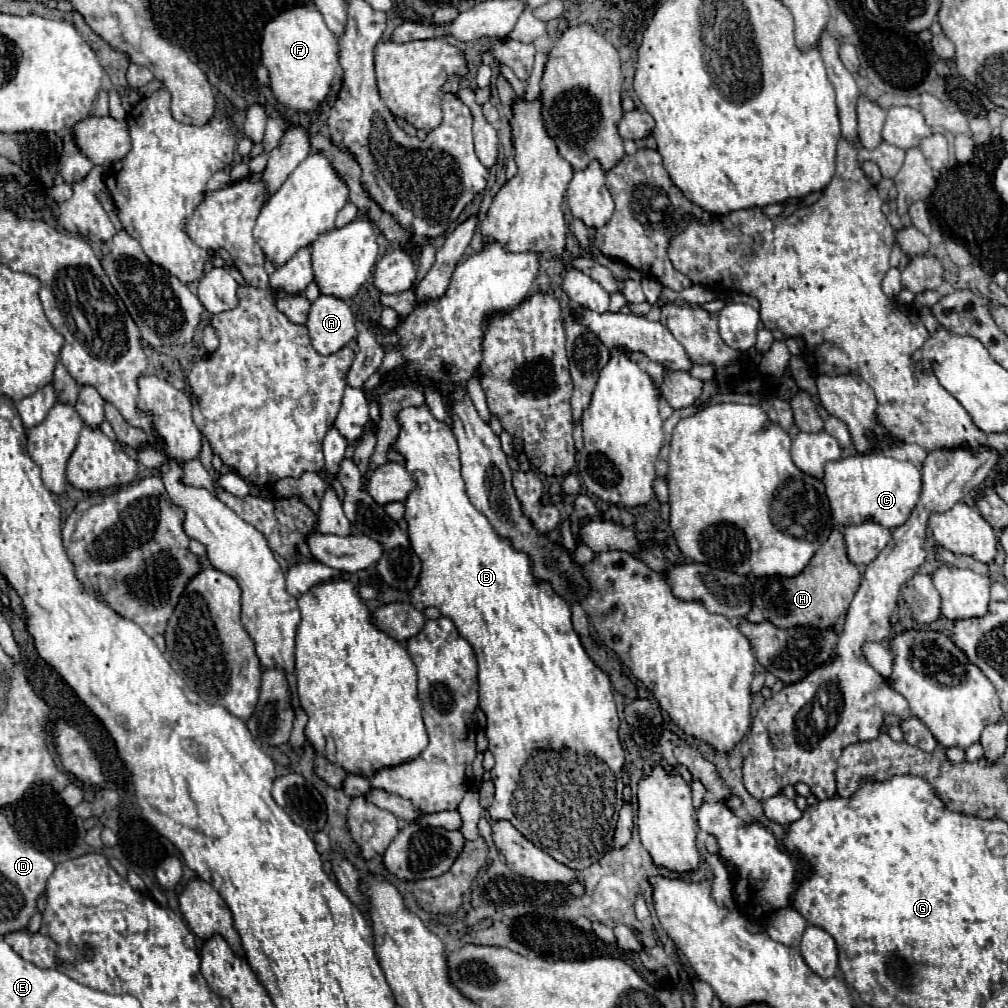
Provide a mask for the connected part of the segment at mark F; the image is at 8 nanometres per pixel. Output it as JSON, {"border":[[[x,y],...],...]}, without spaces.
{"border":[[[288,7],[270,19],[262,31],[262,65],[270,73],[274,97],[294,111],[314,111],[330,93],[338,73],[338,41],[330,35],[316,7]]]}

